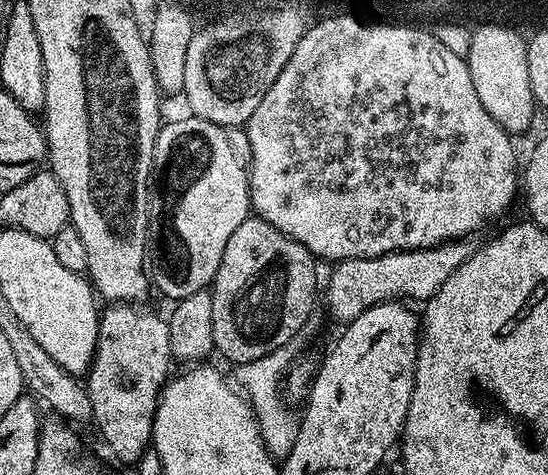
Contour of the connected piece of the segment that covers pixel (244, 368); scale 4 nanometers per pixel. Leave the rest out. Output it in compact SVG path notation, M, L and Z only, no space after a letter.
M317 314L309 316L305 325L286 344L279 346L279 350L263 358L255 358L236 369L238 376L236 379L245 380L244 387L247 389L249 403L253 405L253 413L256 414L257 421L261 424L261 436L265 439L267 450L274 458L284 458L287 454L291 454L295 446L299 416L285 405L287 400L283 395L283 381L289 370L294 367L293 359L308 346L309 339L316 334L317 327L321 324L319 316Z

